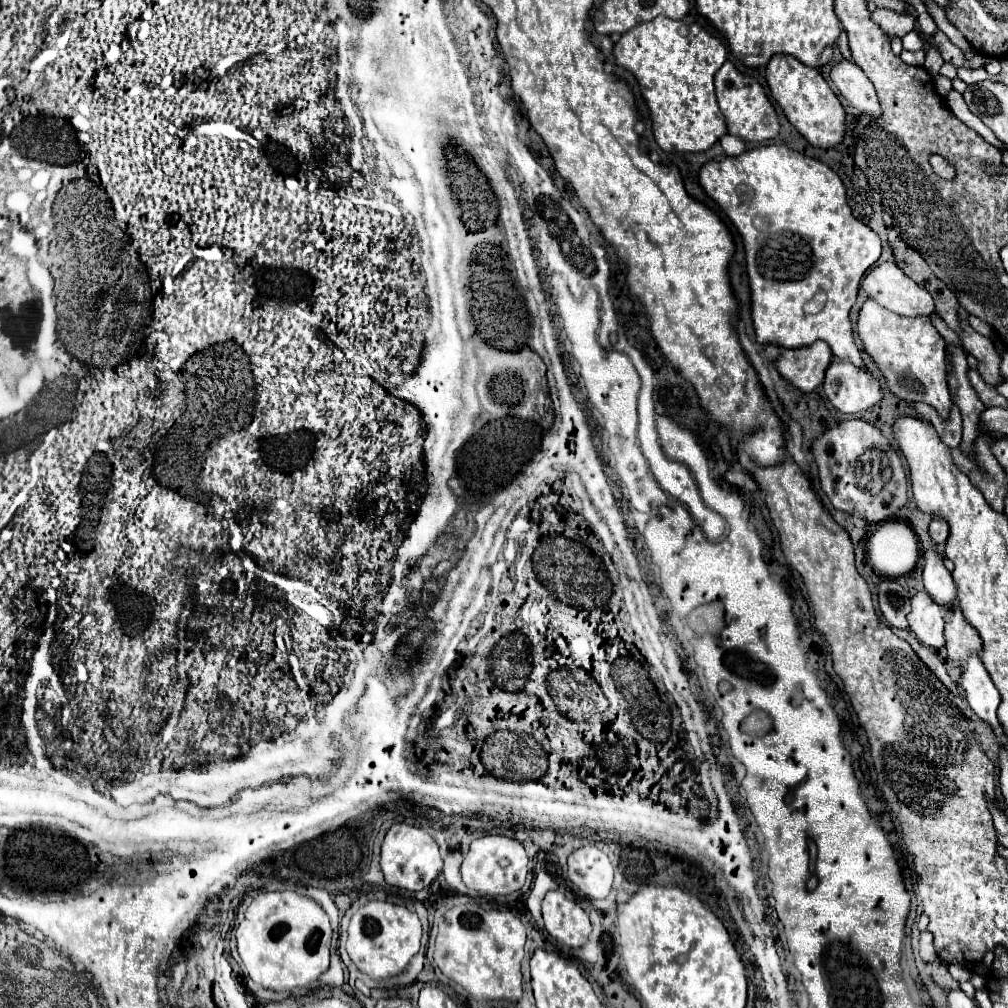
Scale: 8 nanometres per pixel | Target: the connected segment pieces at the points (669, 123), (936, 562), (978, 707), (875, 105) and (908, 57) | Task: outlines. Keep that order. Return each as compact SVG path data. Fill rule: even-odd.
M657 15L653 21L637 23L627 33L623 33L621 39L613 45L613 55L615 55L615 61L619 67L623 67L635 75L641 95L651 111L655 141L663 151L667 151L667 153L707 151L721 135L727 133L723 115L717 107L717 99L713 93L713 75L723 65L727 51L719 39L711 37L697 23L675 21L665 15Z
M935 547L923 549L923 585L943 609L953 609L957 589L951 573L943 565L943 557L937 553Z
M977 653L969 655L967 663L963 665L961 673L961 687L965 691L969 707L987 721L997 733L999 733L999 719L997 719L997 707L999 707L999 691L993 685L987 669L983 667Z
M843 59L841 63L837 63L831 71L831 81L857 113L881 117L883 111L871 81L853 61Z
M903 51L901 53L901 59L907 63L907 65L915 65L915 67L921 67L923 65L923 59L925 59L925 51Z

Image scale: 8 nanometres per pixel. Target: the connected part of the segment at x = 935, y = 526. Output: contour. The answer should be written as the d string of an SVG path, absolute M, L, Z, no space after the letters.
M935 517L935 519L931 521L929 533L931 533L933 543L937 543L937 545L945 543L945 541L947 541L947 537L949 537L949 525L947 525L947 521L943 521L943 519Z

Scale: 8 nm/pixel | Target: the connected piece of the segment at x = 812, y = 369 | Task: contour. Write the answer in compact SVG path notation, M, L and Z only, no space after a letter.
M815 341L809 347L787 349L779 355L775 367L783 379L793 383L803 393L811 393L823 383L825 369L829 367L833 353L827 343Z

